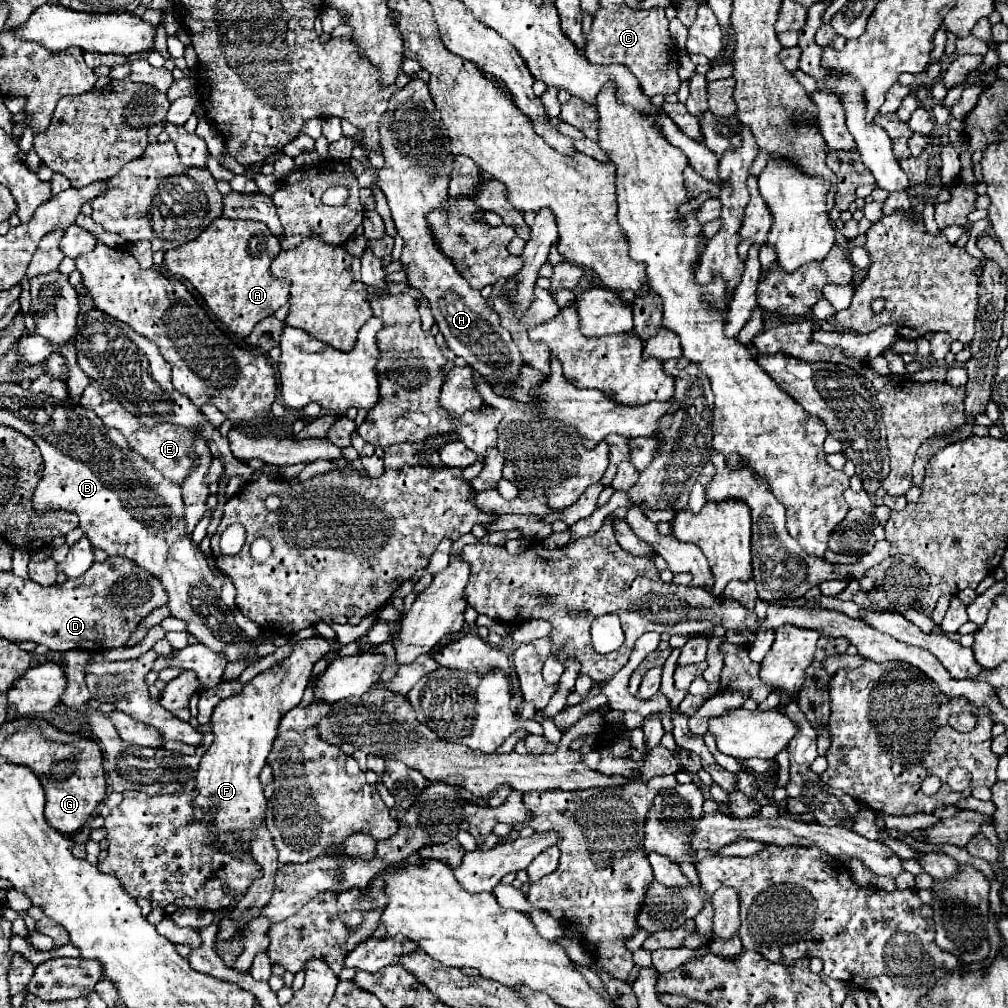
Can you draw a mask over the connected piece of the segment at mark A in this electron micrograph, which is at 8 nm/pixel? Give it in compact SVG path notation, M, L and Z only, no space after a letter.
M214 219L198 239L164 253L164 265L170 273L186 277L204 297L212 313L240 337L248 337L258 321L272 315L286 303L290 285L270 273L272 259L280 253L280 241L258 221Z

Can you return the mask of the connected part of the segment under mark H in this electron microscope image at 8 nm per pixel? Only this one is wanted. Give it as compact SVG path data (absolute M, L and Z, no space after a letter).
M410 79L406 87L390 97L386 113L378 123L384 167L378 171L378 185L384 191L394 225L404 239L402 263L406 265L408 283L422 291L430 301L432 315L444 335L448 347L470 363L494 389L504 395L504 387L512 383L522 367L520 349L516 349L510 333L500 327L498 313L488 305L480 291L472 289L466 279L454 269L452 261L436 249L426 223L426 213L440 209L448 197L448 181L452 171L452 153L448 149L446 127L436 113L428 85L420 79Z

